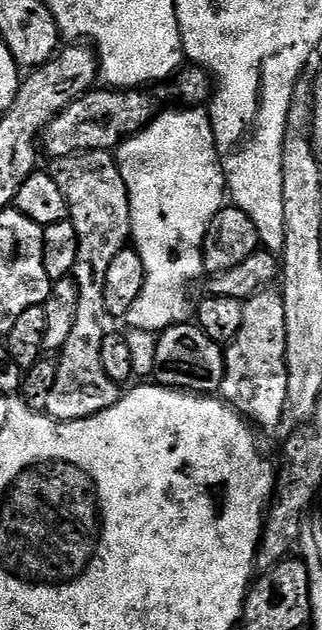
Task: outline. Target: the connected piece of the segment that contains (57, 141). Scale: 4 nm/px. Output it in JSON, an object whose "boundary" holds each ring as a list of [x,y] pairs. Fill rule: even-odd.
{"boundary":[[[95,88],[82,94],[50,119],[40,135],[40,150],[47,159],[71,158],[73,154],[86,154],[89,150],[113,151],[127,138],[140,133],[159,113],[160,105],[146,88],[115,90]]]}

